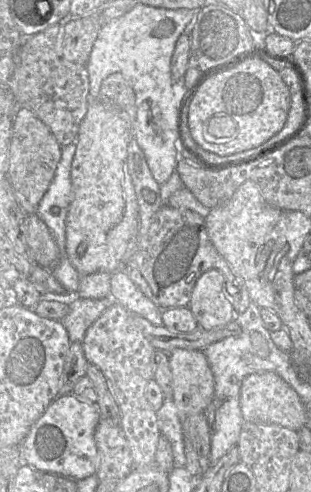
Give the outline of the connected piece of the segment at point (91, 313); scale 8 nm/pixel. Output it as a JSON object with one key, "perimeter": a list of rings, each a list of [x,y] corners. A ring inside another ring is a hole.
{"perimeter":[[[110,297],[102,299],[79,298],[69,304],[67,315],[60,320],[65,326],[71,343],[81,343],[87,329],[110,307],[115,301]]]}

